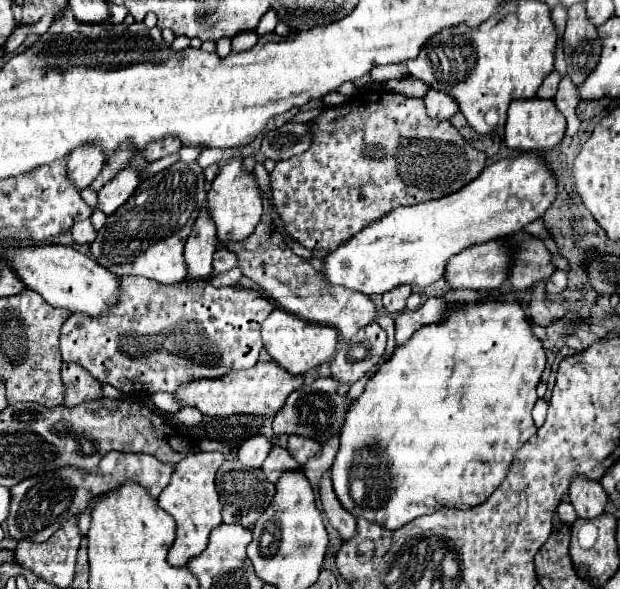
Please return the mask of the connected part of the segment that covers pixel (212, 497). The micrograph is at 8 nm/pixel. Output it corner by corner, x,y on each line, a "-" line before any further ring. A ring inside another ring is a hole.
193,453
183,457
173,471
171,483
161,491
157,503
163,511
167,511
177,523
177,537
169,549
167,561
173,567
185,567
191,557
197,557
207,547
207,539
211,529
221,525
221,503
215,487
215,473
225,463
225,455
215,453

